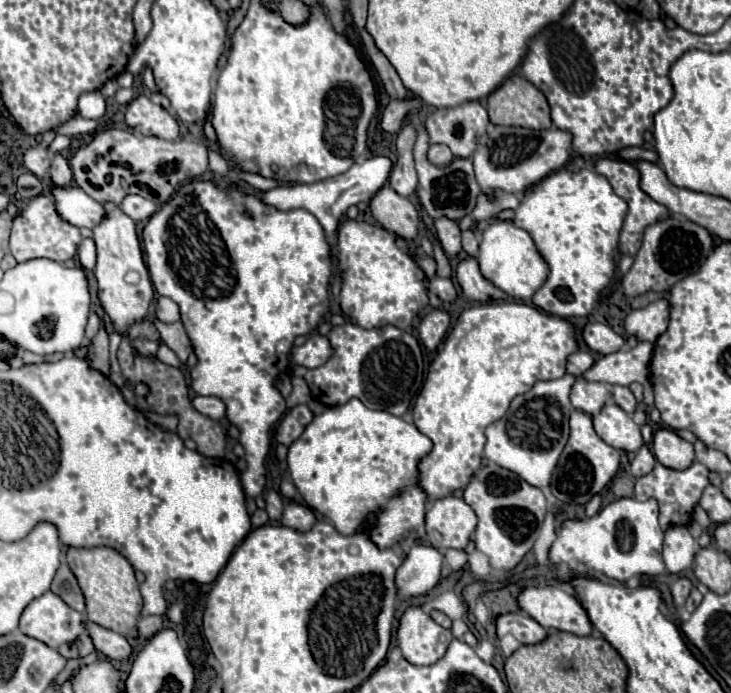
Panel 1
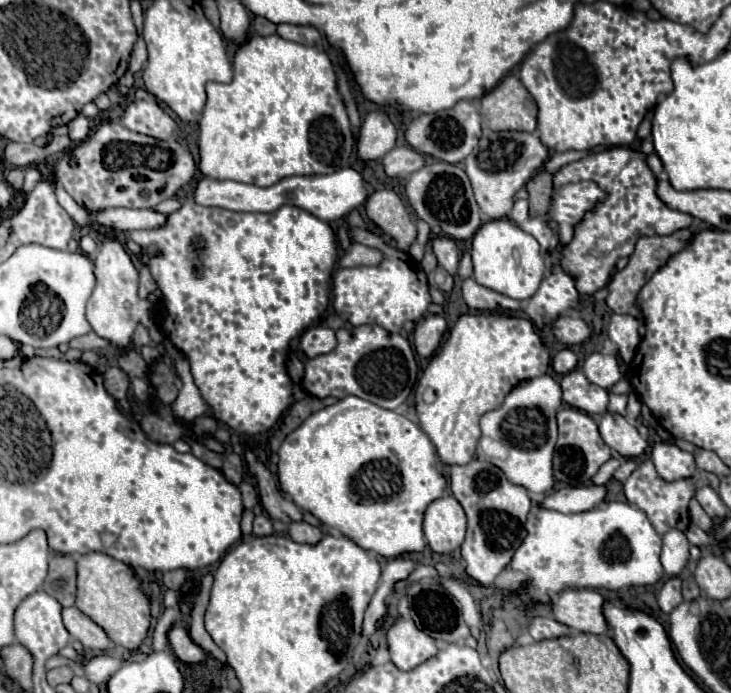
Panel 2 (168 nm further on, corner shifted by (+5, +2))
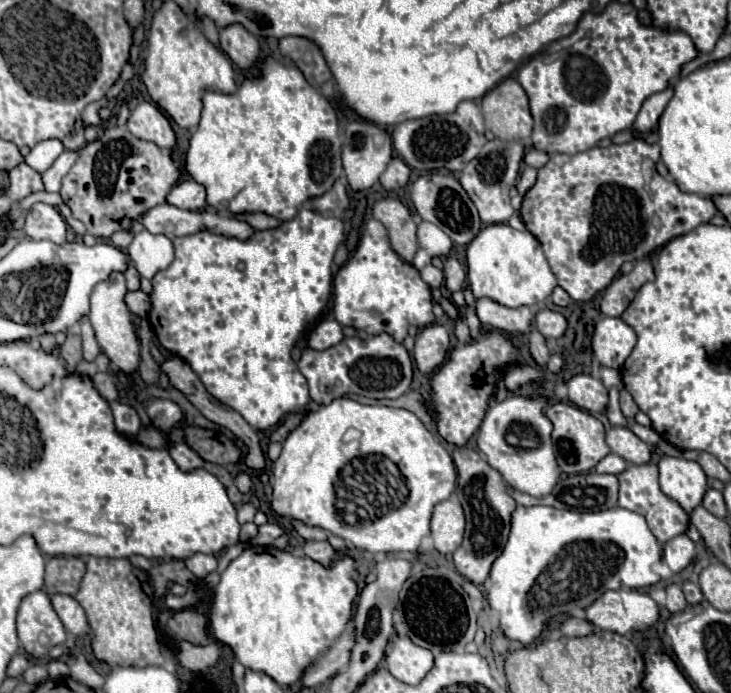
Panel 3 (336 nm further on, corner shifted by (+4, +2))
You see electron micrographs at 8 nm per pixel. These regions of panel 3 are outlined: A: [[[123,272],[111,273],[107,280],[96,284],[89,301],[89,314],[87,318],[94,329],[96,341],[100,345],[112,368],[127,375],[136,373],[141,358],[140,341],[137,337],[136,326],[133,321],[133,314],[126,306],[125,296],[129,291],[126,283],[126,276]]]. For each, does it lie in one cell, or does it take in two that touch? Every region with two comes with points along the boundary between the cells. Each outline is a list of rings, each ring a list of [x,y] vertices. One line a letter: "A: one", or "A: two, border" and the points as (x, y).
A: one

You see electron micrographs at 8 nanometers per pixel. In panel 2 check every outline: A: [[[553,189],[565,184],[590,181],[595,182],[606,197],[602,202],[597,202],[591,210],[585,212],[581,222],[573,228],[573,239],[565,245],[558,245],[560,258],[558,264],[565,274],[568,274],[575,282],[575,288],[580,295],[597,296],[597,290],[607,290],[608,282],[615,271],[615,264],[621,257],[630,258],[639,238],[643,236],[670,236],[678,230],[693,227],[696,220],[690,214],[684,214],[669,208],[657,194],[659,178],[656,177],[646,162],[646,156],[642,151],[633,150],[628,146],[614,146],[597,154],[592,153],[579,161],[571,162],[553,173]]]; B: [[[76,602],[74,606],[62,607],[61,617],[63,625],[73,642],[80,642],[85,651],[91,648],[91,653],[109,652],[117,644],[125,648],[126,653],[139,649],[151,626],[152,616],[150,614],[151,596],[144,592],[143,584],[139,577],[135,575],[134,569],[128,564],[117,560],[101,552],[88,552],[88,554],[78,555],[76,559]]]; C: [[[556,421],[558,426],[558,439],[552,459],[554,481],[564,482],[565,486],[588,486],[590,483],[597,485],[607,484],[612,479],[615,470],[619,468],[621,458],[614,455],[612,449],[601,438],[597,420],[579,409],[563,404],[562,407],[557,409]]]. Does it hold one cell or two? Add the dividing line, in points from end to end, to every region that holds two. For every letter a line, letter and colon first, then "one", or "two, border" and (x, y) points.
A: one
B: two, border (74, 606), (88, 615), (105, 632), (112, 643)
C: two, border (613, 454), (592, 476), (592, 482)

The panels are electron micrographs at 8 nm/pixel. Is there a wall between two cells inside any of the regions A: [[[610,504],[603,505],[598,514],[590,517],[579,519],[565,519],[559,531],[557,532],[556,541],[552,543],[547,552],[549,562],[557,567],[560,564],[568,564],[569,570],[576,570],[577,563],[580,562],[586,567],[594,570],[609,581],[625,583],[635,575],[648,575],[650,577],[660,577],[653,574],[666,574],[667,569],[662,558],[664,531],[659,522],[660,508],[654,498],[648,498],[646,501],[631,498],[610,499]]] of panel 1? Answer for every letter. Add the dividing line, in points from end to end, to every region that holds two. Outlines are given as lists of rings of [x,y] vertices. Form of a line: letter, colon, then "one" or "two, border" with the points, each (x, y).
A: one

